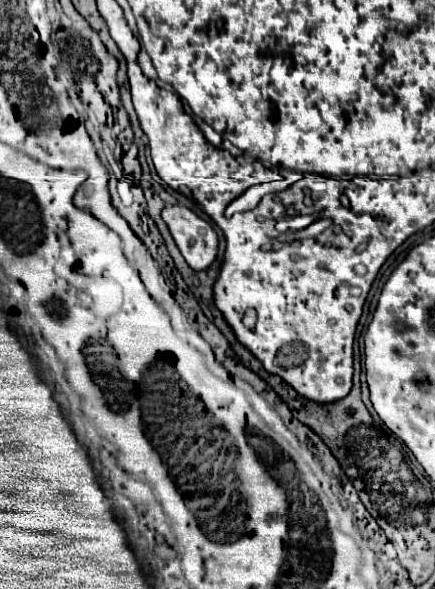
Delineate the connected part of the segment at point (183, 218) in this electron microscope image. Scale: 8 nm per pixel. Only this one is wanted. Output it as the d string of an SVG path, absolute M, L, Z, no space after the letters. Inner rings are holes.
M167 205L163 209L167 223L181 255L193 271L205 271L217 259L219 241L213 227L197 217L185 205Z

